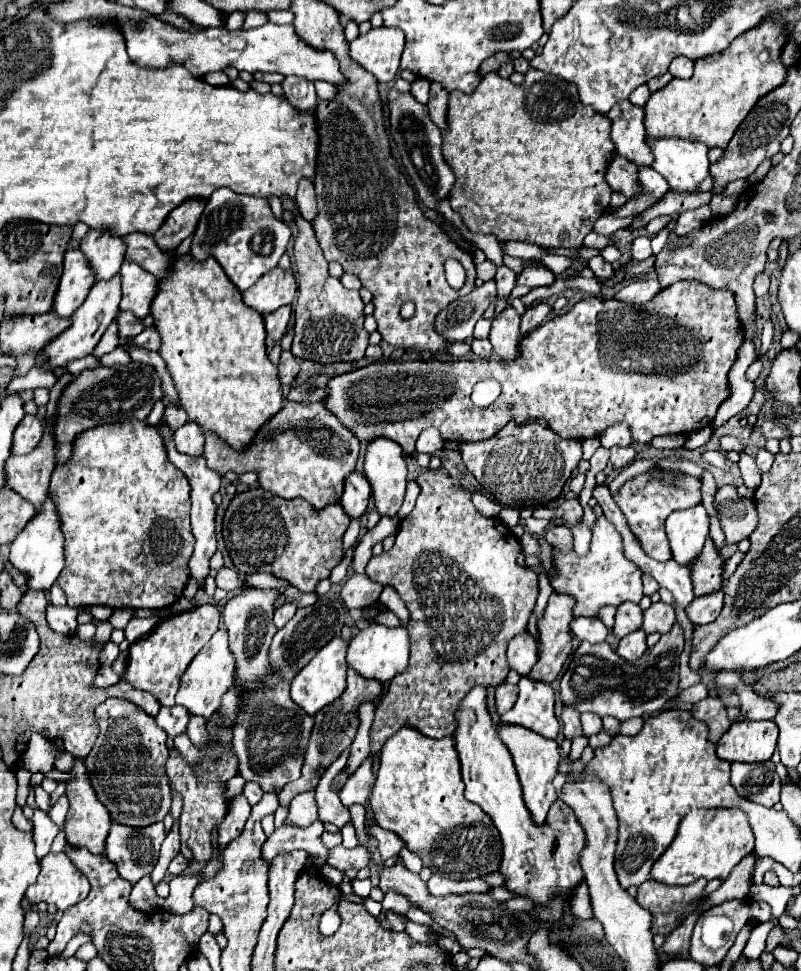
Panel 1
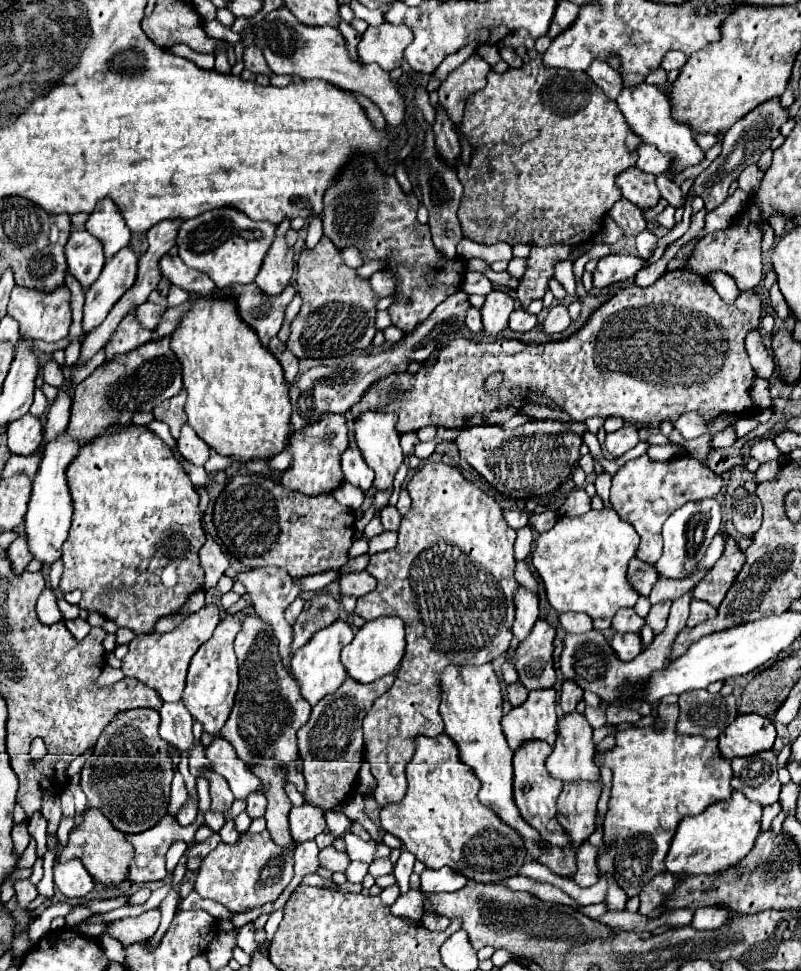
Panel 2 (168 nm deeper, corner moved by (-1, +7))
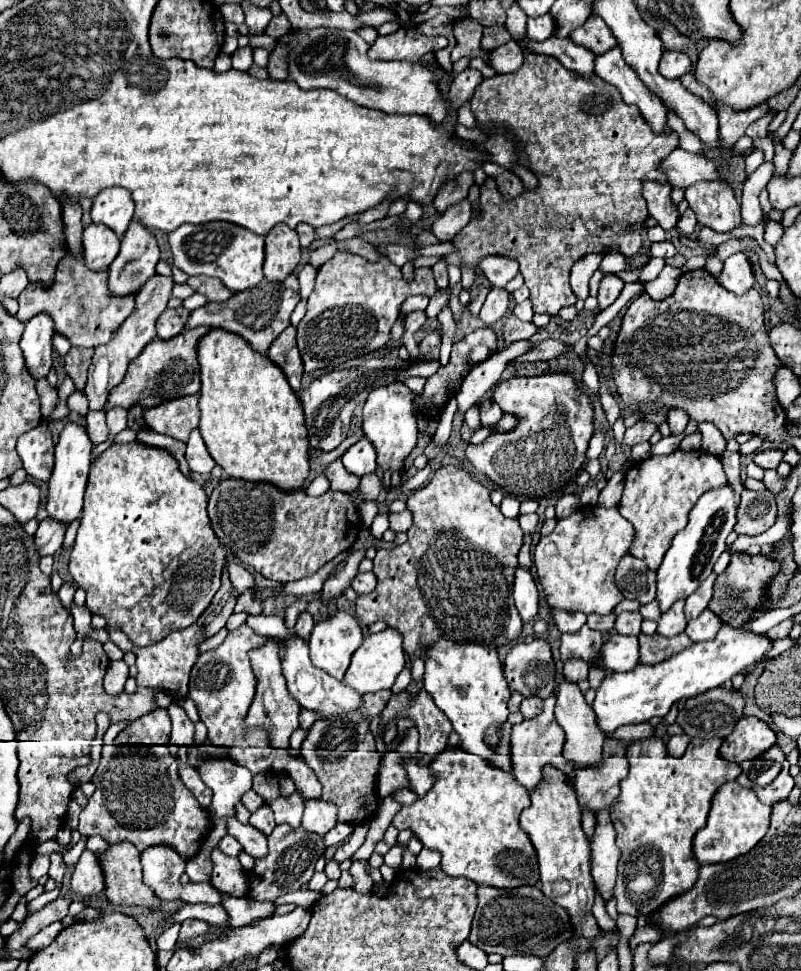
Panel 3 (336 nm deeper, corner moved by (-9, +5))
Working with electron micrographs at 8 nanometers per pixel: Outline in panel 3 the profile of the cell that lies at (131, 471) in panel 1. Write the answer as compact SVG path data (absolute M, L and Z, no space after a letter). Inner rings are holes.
M140 441L122 443L122 445L114 443L102 455L98 455L90 465L90 475L88 475L88 485L86 485L86 495L84 495L84 513L82 513L82 519L80 519L76 543L72 547L70 565L68 565L70 575L74 579L74 585L84 589L86 595L88 595L86 597L86 607L90 609L90 613L106 617L108 627L124 631L128 635L128 639L138 647L154 645L160 639L164 639L168 633L196 623L196 619L210 605L212 597L216 595L216 591L220 587L220 575L222 575L224 559L226 559L224 547L220 545L218 537L212 531L212 525L210 525L210 519L208 519L208 513L206 513L206 505L208 505L208 497L206 497L202 485L198 481L190 479L190 477L184 477L178 469L178 461L162 447L150 447L150 445L144 445Z

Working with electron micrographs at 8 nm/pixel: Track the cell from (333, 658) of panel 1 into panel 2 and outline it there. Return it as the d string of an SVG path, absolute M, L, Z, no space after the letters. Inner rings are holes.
M338 619L332 625L320 629L318 633L314 633L314 637L302 645L302 649L298 649L292 657L292 673L294 679L300 685L302 697L310 703L316 705L324 695L334 693L346 679L346 669L340 663L340 651L344 645L348 645L354 639L354 629L350 627L350 623Z

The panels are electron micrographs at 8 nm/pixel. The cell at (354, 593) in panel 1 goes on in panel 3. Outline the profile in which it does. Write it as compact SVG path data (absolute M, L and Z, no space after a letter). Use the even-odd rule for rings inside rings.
M358 573L352 581L352 589L358 595L366 595L366 593L374 591L376 589L376 575L374 573Z

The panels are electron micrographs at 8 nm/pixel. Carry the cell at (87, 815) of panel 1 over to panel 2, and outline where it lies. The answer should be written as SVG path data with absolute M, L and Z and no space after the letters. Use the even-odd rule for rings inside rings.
M86 809L84 821L80 827L72 829L68 845L60 851L58 861L70 861L80 859L86 871L94 877L94 881L102 883L104 887L118 887L128 879L128 867L130 857L134 857L134 847L126 841L126 835L116 831L112 823L98 811L98 809Z

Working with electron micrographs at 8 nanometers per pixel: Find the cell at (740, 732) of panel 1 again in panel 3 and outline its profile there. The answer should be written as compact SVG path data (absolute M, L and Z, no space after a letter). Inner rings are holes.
M742 717L734 731L724 739L720 755L728 761L742 763L760 757L772 745L776 745L776 733L764 721L758 717Z

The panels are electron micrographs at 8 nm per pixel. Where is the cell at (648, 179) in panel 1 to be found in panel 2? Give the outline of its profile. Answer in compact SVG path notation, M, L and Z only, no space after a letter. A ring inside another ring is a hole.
M658 175L658 177L656 177L656 183L658 183L658 189L660 189L662 197L664 197L674 209L684 207L684 195L682 195L680 187L678 187L674 181L666 179L664 175Z

